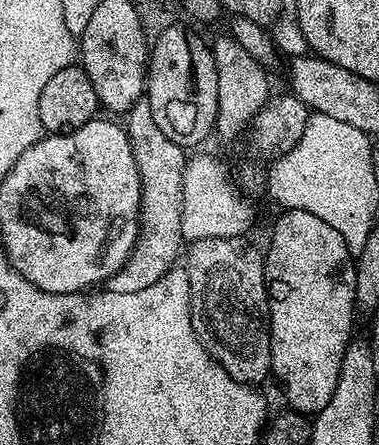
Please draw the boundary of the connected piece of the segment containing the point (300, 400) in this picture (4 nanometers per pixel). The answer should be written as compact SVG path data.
M284 209L279 213L281 215L277 217L276 224L272 227L272 236L268 239L268 251L266 247L263 252L264 283L268 286L268 332L270 333L270 357L272 358L270 375L273 380L276 378L280 382L280 387L284 390L284 399L288 402L285 404L291 410L300 412L301 415L312 417L327 405L330 397L334 397L334 389L338 385L338 377L342 369L342 357L346 353L348 344L354 335L354 332L352 332L352 314L358 311L356 302L356 265L354 257L350 253L346 241L342 241L342 233L338 233L338 229L334 229L331 225L326 225L326 221L314 217L314 213L306 213L302 209L294 209L293 211Z

